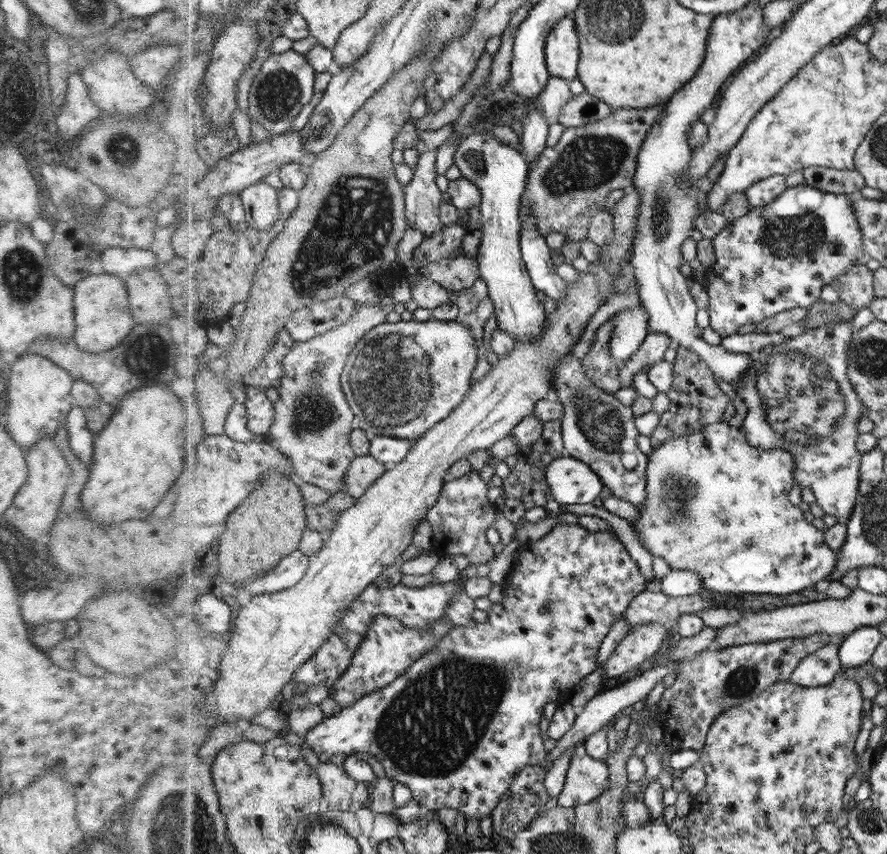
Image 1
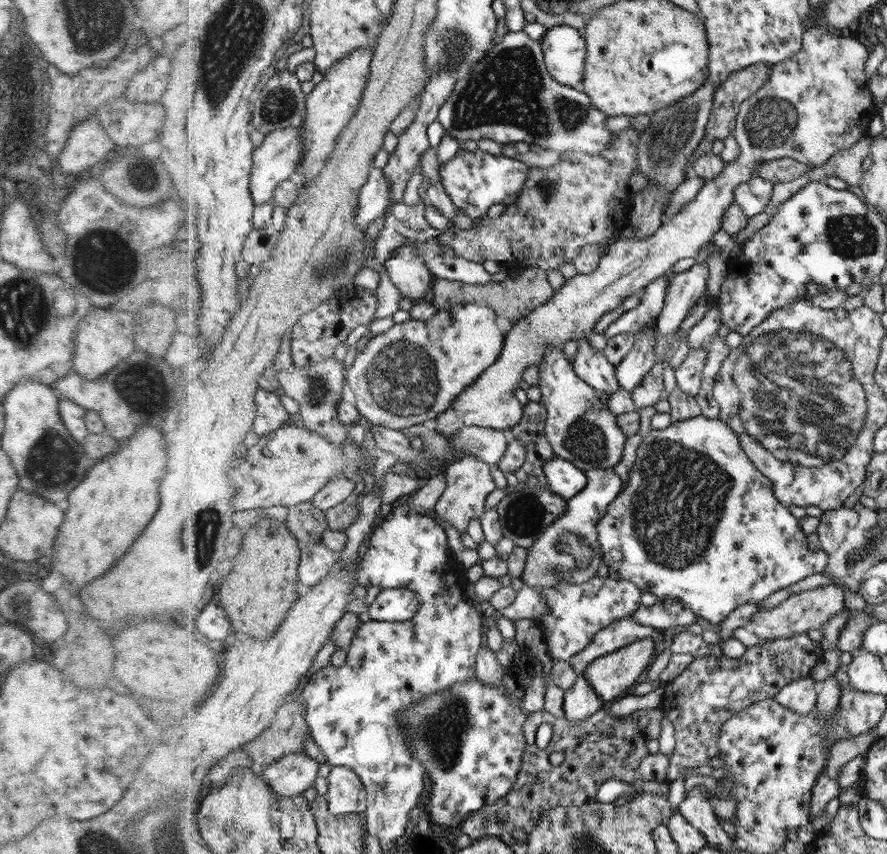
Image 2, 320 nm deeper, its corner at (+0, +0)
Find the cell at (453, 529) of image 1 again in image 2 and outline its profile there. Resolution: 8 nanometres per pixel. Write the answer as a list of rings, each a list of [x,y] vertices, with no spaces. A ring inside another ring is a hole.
[[[464,455],[444,470],[446,489],[436,501],[435,512],[444,522],[451,524],[461,534],[467,532],[469,522],[478,519],[484,512],[484,502],[494,490],[494,480],[490,476],[490,464],[475,456]]]

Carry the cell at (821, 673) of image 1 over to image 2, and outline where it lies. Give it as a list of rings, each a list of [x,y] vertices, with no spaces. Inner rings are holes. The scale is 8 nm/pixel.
[[[810,675],[806,678],[793,680],[775,696],[782,705],[795,709],[800,714],[808,714],[815,711],[816,698],[821,683],[814,680]]]

